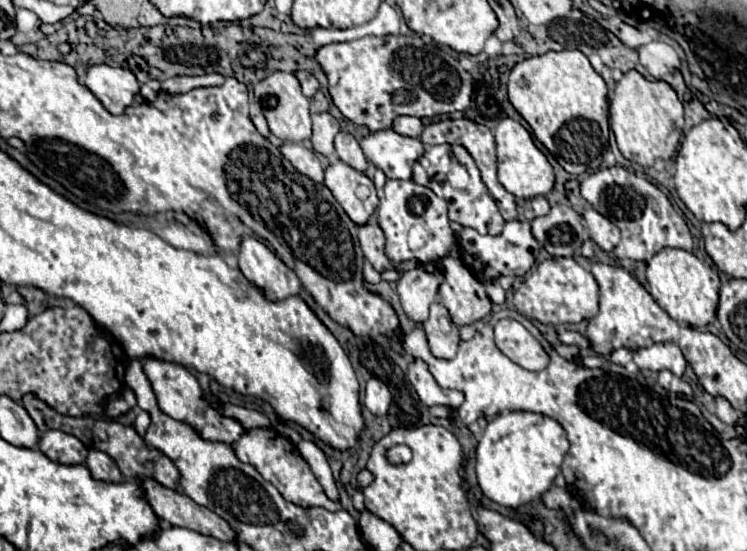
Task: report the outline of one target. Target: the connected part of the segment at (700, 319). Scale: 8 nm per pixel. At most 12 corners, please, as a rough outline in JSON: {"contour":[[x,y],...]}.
{"contour":[[693,252],[647,262],[653,300],[679,324],[715,320],[719,276]]}

